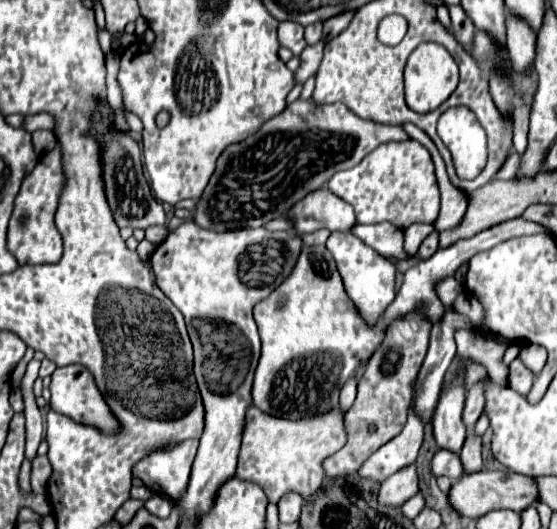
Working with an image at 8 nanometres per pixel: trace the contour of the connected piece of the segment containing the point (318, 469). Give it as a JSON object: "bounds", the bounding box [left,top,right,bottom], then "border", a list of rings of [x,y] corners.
{"bounds":[236,404,346,502],"border":[[[340,404],[336,406],[336,410],[330,410],[330,414],[298,422],[274,418],[252,406],[246,414],[246,430],[238,456],[236,476],[260,484],[270,502],[278,502],[288,490],[294,490],[304,498],[308,498],[320,488],[324,480],[324,470],[322,470],[324,458],[336,454],[344,444],[346,444],[346,426]]]}

